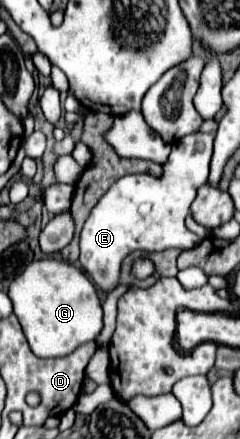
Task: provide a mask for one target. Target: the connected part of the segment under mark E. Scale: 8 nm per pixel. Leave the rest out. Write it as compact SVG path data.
M211 133L183 137L173 143L169 161L163 165L163 177L157 179L147 173L125 175L99 199L83 225L79 257L81 267L99 289L115 289L121 261L135 249L163 251L171 247L191 249L199 245L199 237L185 227L185 217L189 215L197 189L207 183L213 139Z

